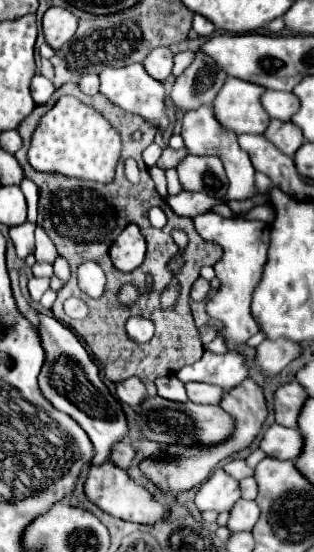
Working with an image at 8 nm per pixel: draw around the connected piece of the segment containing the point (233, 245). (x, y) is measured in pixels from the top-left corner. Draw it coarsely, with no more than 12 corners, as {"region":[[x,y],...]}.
{"region":[[198,215],[202,239],[224,249],[222,287],[206,301],[226,343],[260,331],[250,303],[268,257],[264,221]]}

